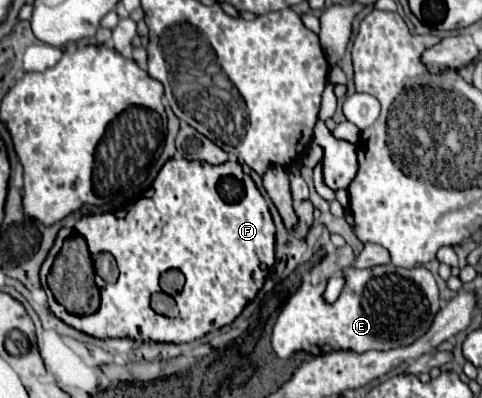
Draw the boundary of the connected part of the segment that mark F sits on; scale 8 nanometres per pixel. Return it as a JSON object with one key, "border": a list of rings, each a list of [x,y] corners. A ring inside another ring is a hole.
{"border":[[[169,159],[161,171],[157,173],[149,195],[141,197],[125,215],[125,219],[117,219],[113,213],[89,214],[83,217],[83,223],[75,223],[75,231],[81,233],[88,245],[92,258],[101,251],[113,253],[119,265],[119,279],[113,285],[105,285],[101,289],[101,305],[91,315],[70,314],[57,303],[47,285],[47,276],[54,263],[54,255],[58,255],[66,239],[66,228],[62,228],[54,245],[43,262],[39,277],[47,294],[49,309],[67,325],[85,331],[87,335],[105,339],[105,337],[133,337],[137,341],[167,341],[167,343],[187,343],[201,339],[213,329],[221,329],[229,325],[243,307],[257,295],[263,287],[267,271],[275,263],[275,225],[269,213],[269,207],[259,193],[253,179],[243,173],[239,161],[229,159],[221,165],[209,165],[187,159]],[[167,269],[179,269],[185,275],[185,287],[179,293],[179,315],[165,317],[157,315],[149,299],[159,291],[159,275]]]}

